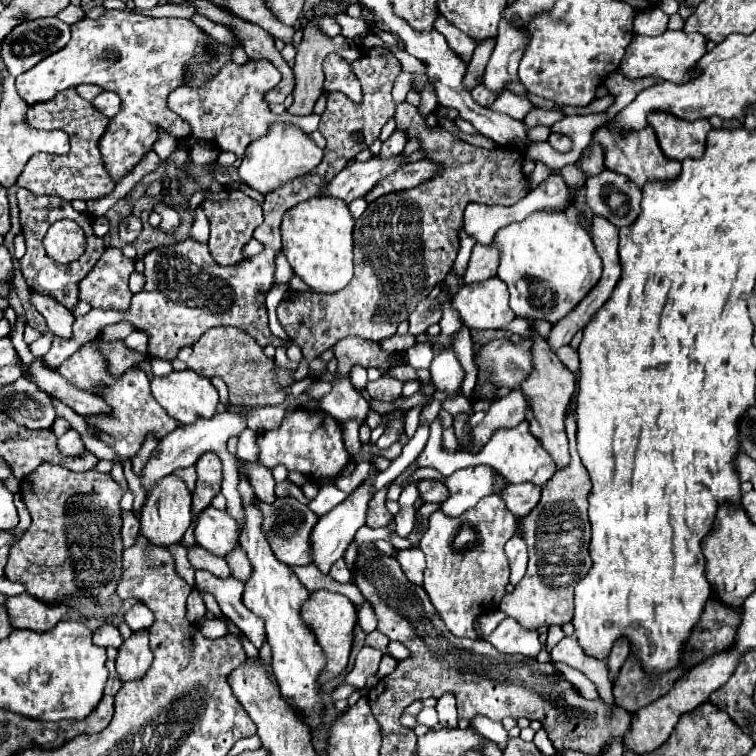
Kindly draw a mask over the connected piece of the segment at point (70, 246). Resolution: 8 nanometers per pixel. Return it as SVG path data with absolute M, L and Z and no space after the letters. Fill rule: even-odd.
M63 219L51 225L45 239L47 255L59 264L69 264L78 260L86 249L86 236L79 225L71 219Z

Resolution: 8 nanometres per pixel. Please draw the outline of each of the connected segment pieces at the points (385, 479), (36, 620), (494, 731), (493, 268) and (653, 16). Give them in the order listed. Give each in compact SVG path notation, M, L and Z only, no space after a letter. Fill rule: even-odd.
M419 426L414 437L403 446L401 455L392 461L390 466L383 472L380 472L372 485L372 492L382 489L387 483L396 479L424 449L430 435L428 426Z
M27 593L7 599L7 611L15 629L51 631L69 611L65 603L47 605Z
M473 717L473 719L471 719L471 725L473 725L483 737L495 741L497 747L499 747L499 751L503 751L503 745L507 745L509 737L507 737L507 731L503 729L501 723L489 721L487 717Z
M475 245L469 267L463 275L463 283L475 283L475 281L485 281L497 275L499 267L499 249L493 245Z
M655 7L635 15L635 33L639 35L659 35L667 31L667 15Z

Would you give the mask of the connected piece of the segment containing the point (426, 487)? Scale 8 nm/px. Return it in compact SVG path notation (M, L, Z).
M421 479L417 483L419 495L425 499L425 503L439 503L443 497L447 497L447 487L443 481L431 481L431 479Z

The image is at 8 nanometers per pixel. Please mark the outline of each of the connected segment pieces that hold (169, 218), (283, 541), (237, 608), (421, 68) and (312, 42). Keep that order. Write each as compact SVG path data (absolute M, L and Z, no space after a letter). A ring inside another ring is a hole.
M161 203L155 207L155 211L161 215L162 221L160 228L166 233L173 233L175 228L180 224L180 218L173 207L163 207Z
M279 497L271 505L261 503L261 511L263 511L265 537L267 537L273 553L279 557L279 561L283 561L289 567L293 567L293 565L309 565L311 563L309 535L311 535L311 529L315 527L315 521L319 521L319 517L307 505L299 503L293 497Z
M197 569L195 585L199 587L199 591L209 591L217 599L223 615L229 621L233 621L239 627L239 631L243 631L245 637L257 649L263 647L265 637L267 637L267 633L263 629L263 619L255 617L255 613L251 613L243 605L243 583L241 581L237 581L235 577L219 579L205 569Z
M395 49L393 53L395 53L395 57L399 59L399 63L401 63L401 69L403 69L405 73L425 73L425 65L423 65L419 59L411 57L407 51Z
M311 21L311 23L303 29L303 41L301 41L301 45L297 47L297 57L295 57L295 65L293 65L297 85L295 85L295 91L293 91L293 105L291 105L289 113L293 113L293 115L311 115L311 113L313 113L313 107L315 107L319 95L321 95L321 89L323 89L321 63L323 63L323 59L325 59L329 53L337 53L348 63L352 63L359 58L361 51L359 51L359 47L357 47L353 41L347 41L343 35L339 35L339 37L327 37L327 35Z

